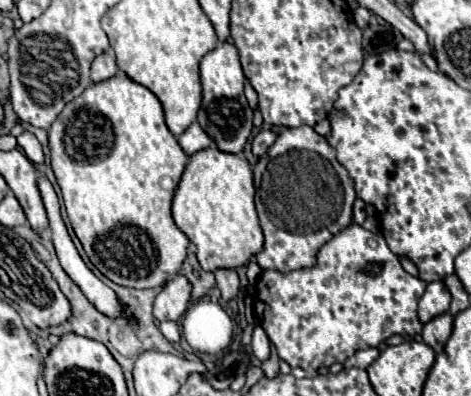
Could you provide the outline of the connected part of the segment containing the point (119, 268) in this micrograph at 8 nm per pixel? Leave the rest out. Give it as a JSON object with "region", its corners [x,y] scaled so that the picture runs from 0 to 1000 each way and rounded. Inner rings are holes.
{"region":[[[253,177],[244,192],[236,192],[227,202],[193,212],[172,242],[155,247],[151,258],[138,263],[134,283],[117,298],[117,308],[104,323],[104,374],[108,374],[108,424],[113,424],[121,465],[130,475],[130,495],[138,510],[146,561],[151,561],[168,611],[176,616],[176,631],[189,646],[193,667],[219,697],[227,697],[236,712],[257,717],[257,722],[274,722],[274,727],[329,727],[329,722],[342,722],[355,707],[363,707],[363,697],[372,697],[380,687],[380,677],[397,646],[397,621],[401,621],[401,601],[372,571],[372,561],[363,551],[363,500],[372,490],[380,444],[397,414],[397,389],[389,384],[376,348],[359,333],[359,323],[350,313],[350,288],[346,288],[346,268],[342,268],[338,247],[321,227],[291,212],[265,182]]]}

